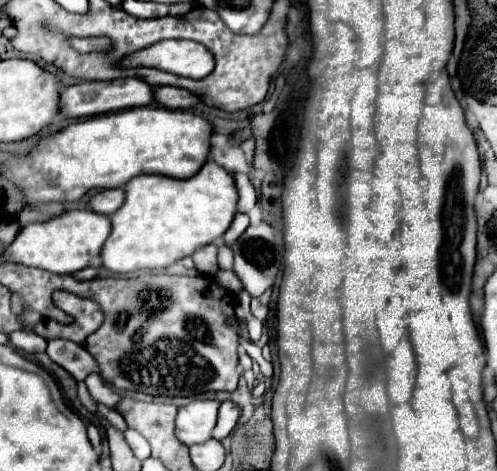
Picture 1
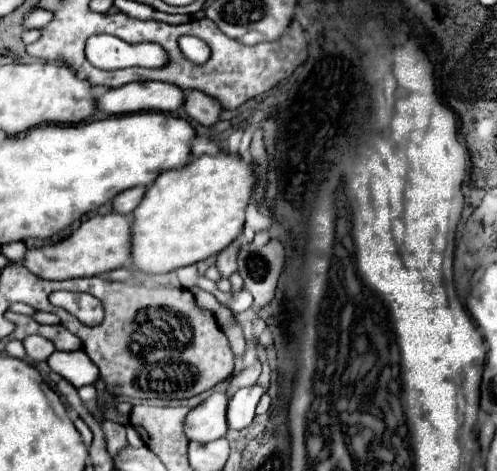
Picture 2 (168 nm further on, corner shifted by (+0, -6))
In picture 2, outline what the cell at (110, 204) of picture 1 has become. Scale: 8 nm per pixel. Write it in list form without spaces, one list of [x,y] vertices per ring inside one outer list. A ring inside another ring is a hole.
[[[132,187],[132,189],[122,191],[122,193],[116,195],[114,201],[112,201],[114,211],[116,211],[116,213],[122,213],[122,215],[130,215],[130,213],[136,209],[136,205],[142,201],[144,191],[146,191],[146,187]]]

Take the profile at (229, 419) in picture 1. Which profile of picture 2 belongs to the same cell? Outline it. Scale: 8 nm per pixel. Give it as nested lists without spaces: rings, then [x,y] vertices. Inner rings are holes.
[[[258,385],[236,391],[236,395],[228,403],[228,413],[226,413],[230,429],[240,431],[252,423],[254,409],[256,409],[256,403],[262,397],[262,393],[266,393],[266,389],[262,389]]]

